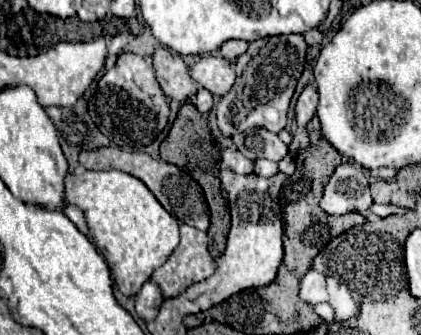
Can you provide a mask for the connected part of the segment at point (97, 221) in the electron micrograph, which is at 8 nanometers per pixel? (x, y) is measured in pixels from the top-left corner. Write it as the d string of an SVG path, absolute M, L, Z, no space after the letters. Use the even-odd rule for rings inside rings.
M124 171L68 173L64 179L64 197L84 211L90 233L108 259L120 293L126 297L134 297L142 283L166 263L180 243L178 221L148 193L142 181L136 181L136 177Z

